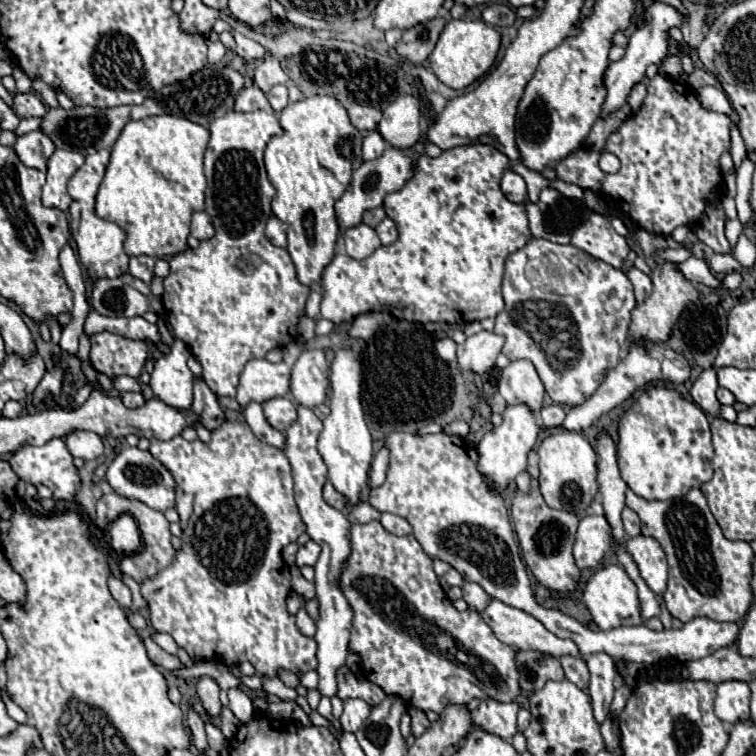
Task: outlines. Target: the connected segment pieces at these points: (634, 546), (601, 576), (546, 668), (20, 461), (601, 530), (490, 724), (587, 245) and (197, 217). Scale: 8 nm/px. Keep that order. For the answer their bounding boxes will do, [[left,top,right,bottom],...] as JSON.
[[627,537,667,597],[583,565,645,629],[515,649,565,693],[9,437,81,501],[575,517,611,569],[471,699,519,741],[571,213,629,269],[191,211,215,241]]

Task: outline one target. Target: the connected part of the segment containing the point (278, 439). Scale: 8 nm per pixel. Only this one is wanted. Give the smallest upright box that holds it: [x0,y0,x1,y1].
[243,401,285,449]

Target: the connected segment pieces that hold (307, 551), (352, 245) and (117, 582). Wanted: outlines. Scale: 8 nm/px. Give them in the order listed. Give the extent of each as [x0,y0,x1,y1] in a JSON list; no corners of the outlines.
[[297,541,321,567],[341,223,381,259],[109,575,133,607]]

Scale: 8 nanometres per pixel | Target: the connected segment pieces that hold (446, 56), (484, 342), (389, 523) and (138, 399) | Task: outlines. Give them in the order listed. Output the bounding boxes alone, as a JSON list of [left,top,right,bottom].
[[429,19,501,89],[457,331,503,375],[381,513,413,535],[121,391,145,409]]

